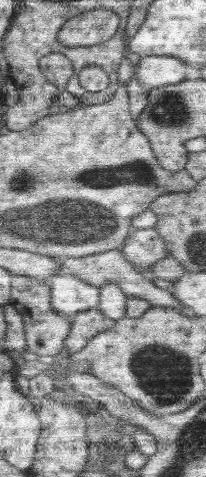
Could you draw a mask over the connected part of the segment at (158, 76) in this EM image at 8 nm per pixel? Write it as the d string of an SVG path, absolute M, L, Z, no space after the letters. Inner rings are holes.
M144 57L140 59L139 65L135 69L135 76L143 87L158 89L164 85L172 85L185 80L188 66L184 61L178 61L174 57Z

